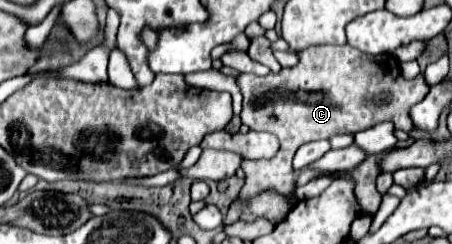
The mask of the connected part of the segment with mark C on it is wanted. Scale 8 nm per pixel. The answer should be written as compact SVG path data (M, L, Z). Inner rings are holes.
M319 45L299 51L299 59L299 65L281 69L279 73L269 73L265 77L237 77L237 85L243 93L241 121L253 131L275 133L281 147L275 159L243 161L241 169L245 173L245 185L225 215L231 217L231 223L241 217L241 201L249 201L269 189L279 191L281 195L293 191L291 159L301 145L315 139L327 139L333 133L363 131L383 121L393 121L395 129L411 133L415 125L409 121L407 107L423 101L429 93L429 85L421 73L409 81L401 77L399 63L397 59L393 61L393 55L373 57L347 45ZM379 91L391 91L395 99L391 99L391 103L383 103L383 107L367 107L367 103L361 101L367 99L367 95L379 95Z

